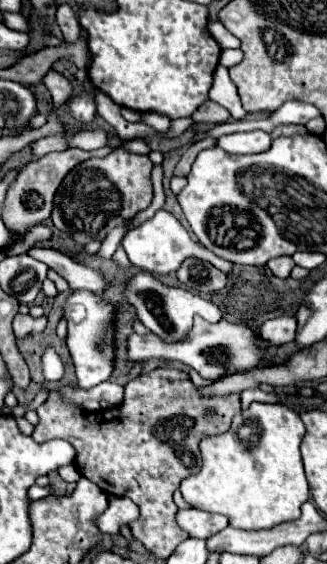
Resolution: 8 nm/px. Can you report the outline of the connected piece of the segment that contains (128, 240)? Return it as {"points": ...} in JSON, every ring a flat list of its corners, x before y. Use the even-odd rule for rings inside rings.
{"points":[[157,210,157,214,151,220,147,220,145,224,141,224,139,228,127,232,125,238,121,240,121,244,123,244,123,248,125,248,125,252,127,252,127,256,129,256,129,260,131,260,133,266,149,270,149,272,155,272,155,274,171,274,171,272,175,272,187,256,209,260,209,262,213,262,225,274,233,266,231,262,221,260,219,256,215,256,213,252,209,252,207,248,203,248,201,244,197,244,189,236,189,232,181,226,181,222,171,212,167,212,167,210]]}

